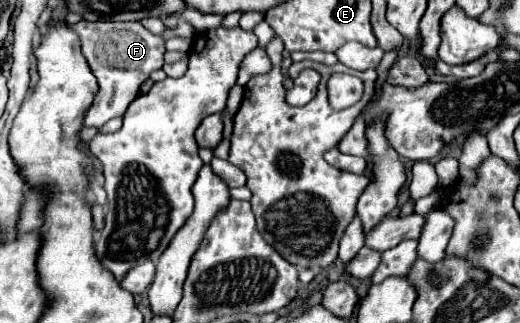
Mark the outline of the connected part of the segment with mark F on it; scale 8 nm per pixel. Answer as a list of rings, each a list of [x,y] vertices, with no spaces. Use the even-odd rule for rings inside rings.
[[[79,21],[73,25],[81,37],[81,51],[99,81],[99,95],[87,111],[85,127],[103,127],[109,119],[127,111],[129,103],[139,95],[139,87],[149,79],[151,71],[163,67],[165,41],[149,33],[141,23],[117,23],[117,21]]]

